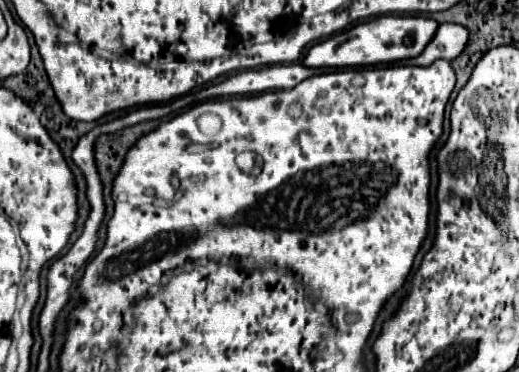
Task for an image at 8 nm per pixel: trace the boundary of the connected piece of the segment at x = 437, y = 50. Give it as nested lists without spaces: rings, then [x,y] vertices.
[[[443,23],[439,25],[435,37],[431,39],[431,43],[423,49],[423,53],[415,59],[411,59],[411,65],[431,65],[437,59],[455,59],[457,55],[461,55],[461,51],[465,49],[469,41],[469,31],[463,25],[457,23]]]

